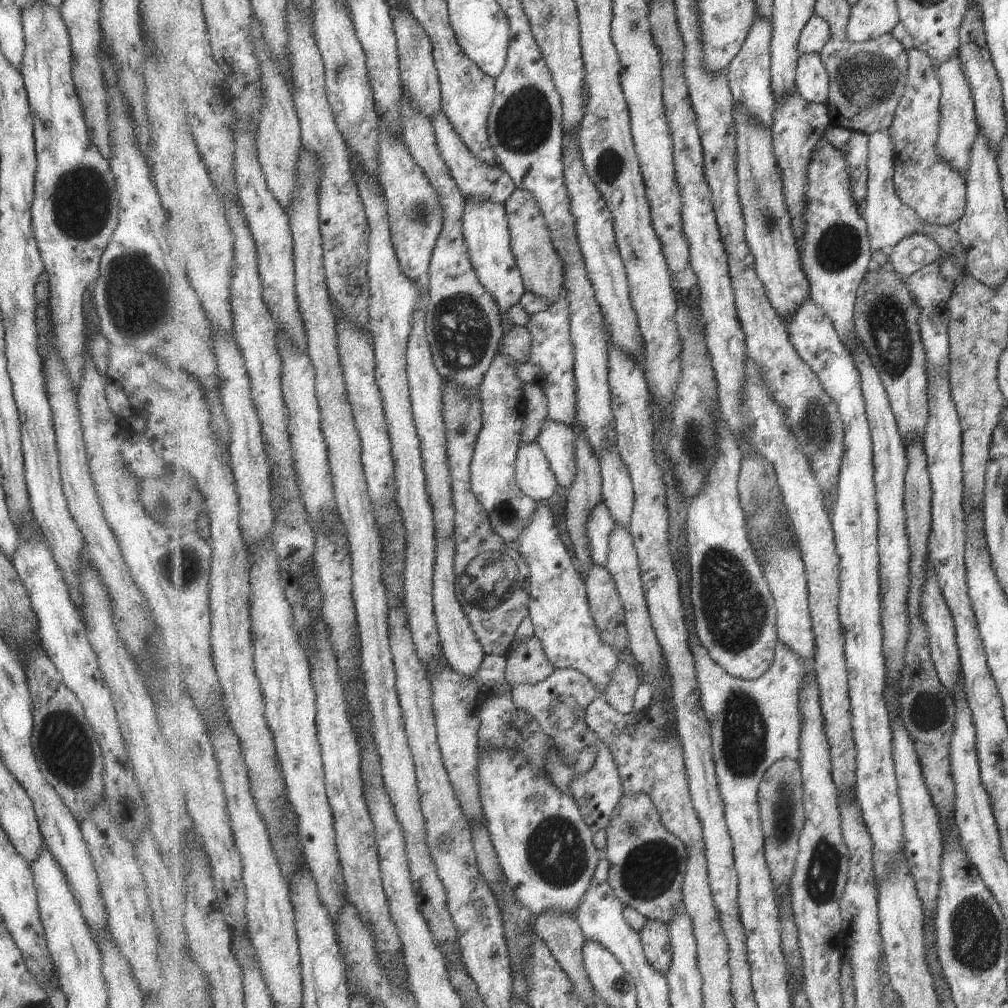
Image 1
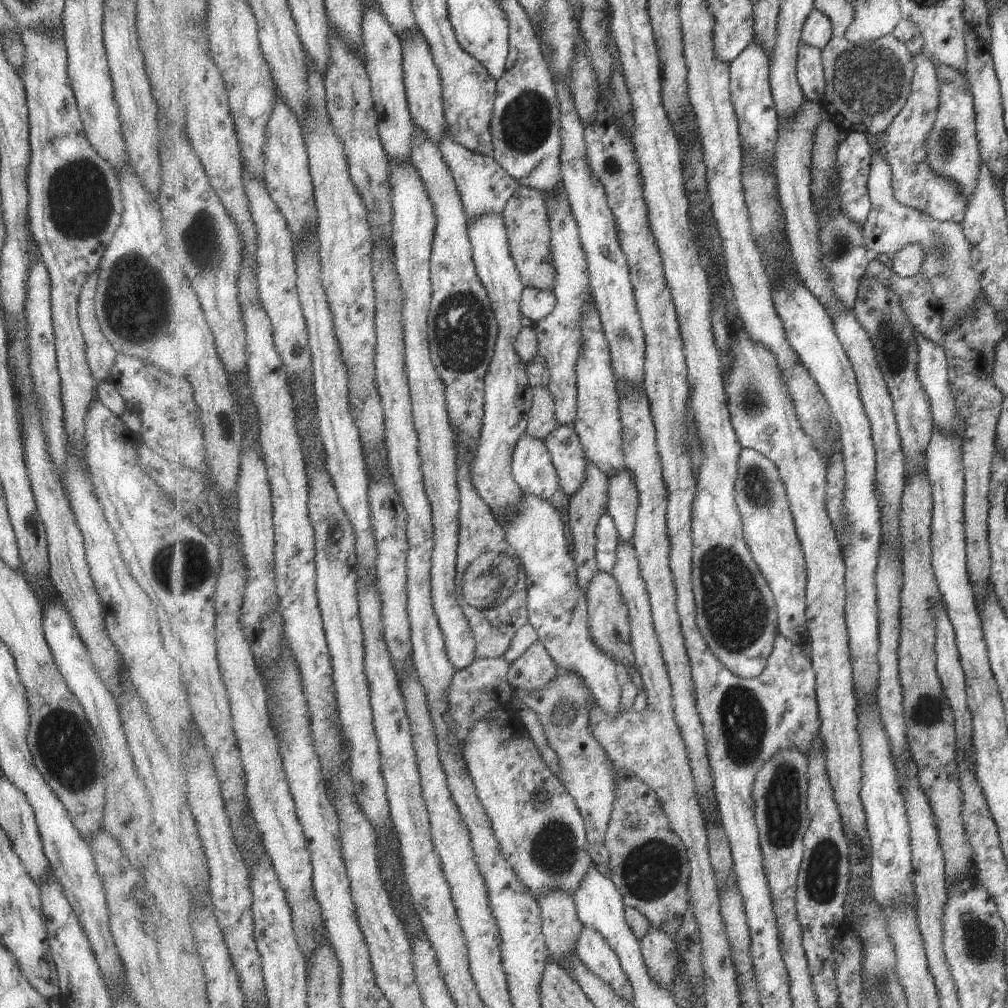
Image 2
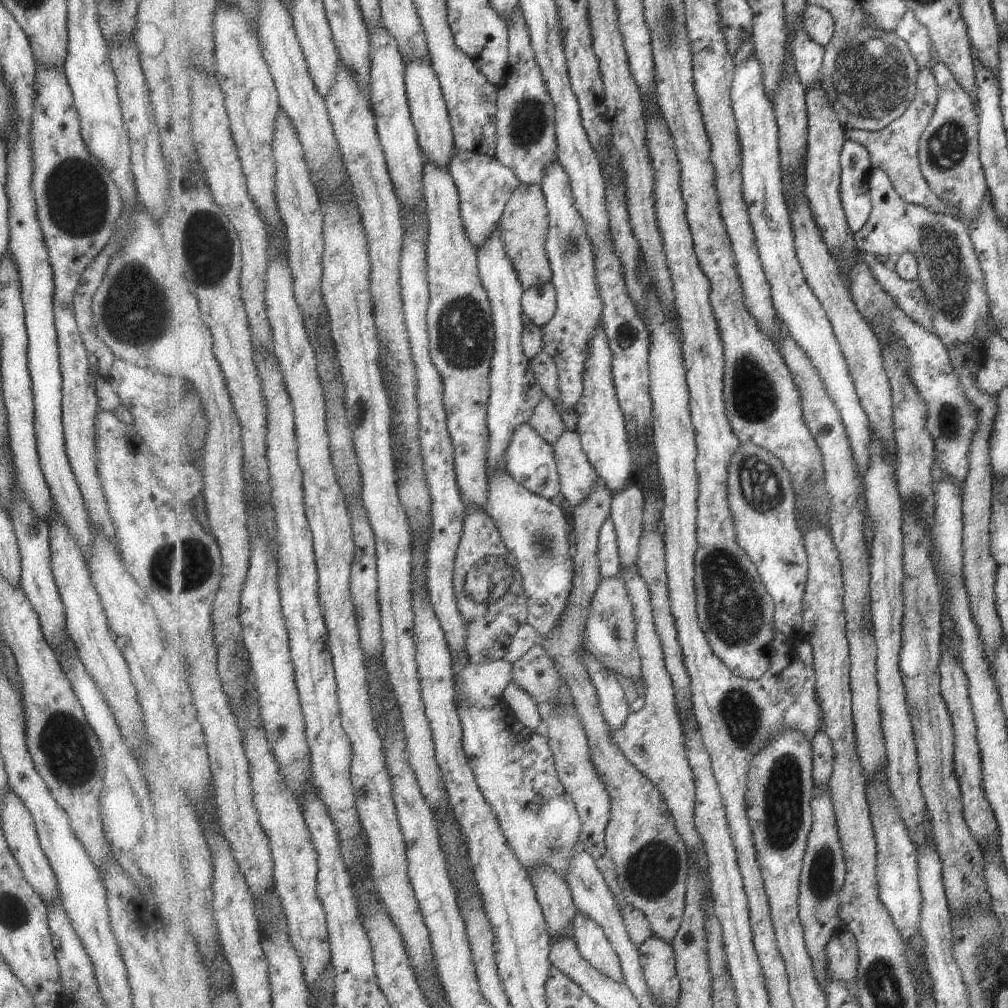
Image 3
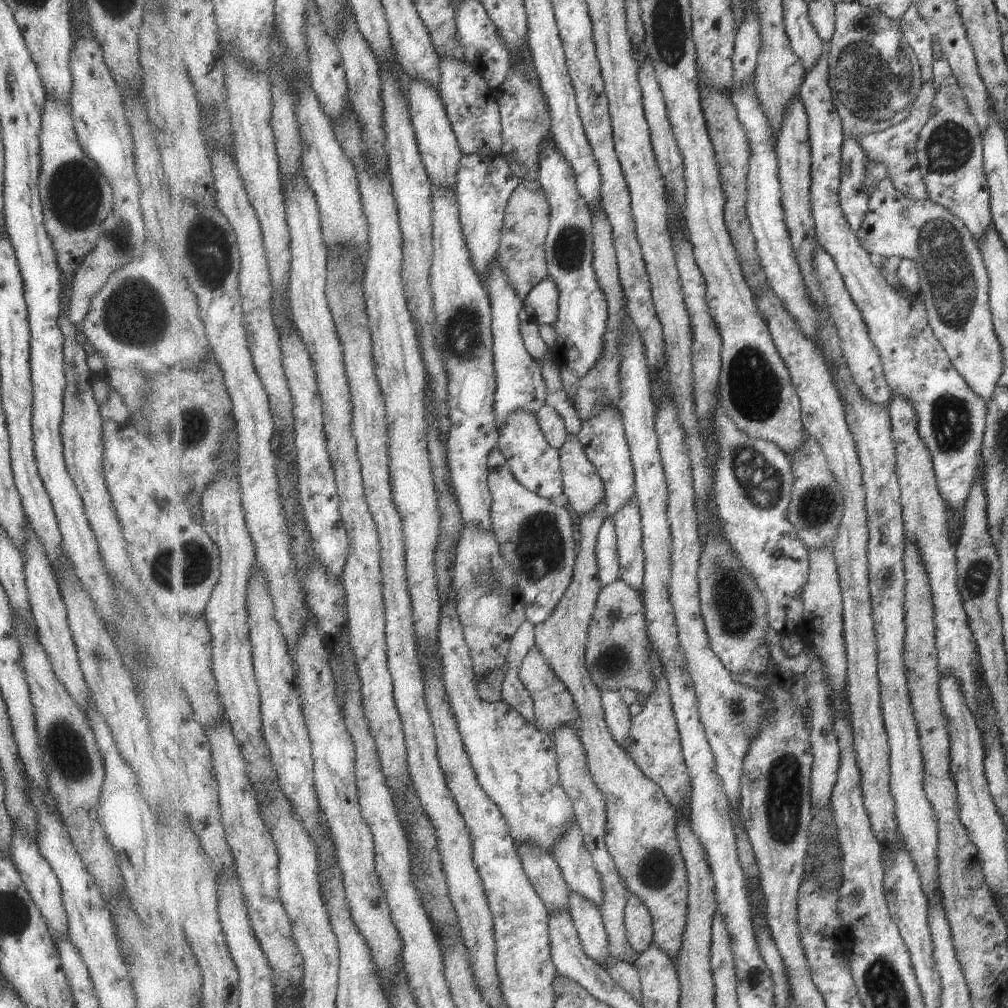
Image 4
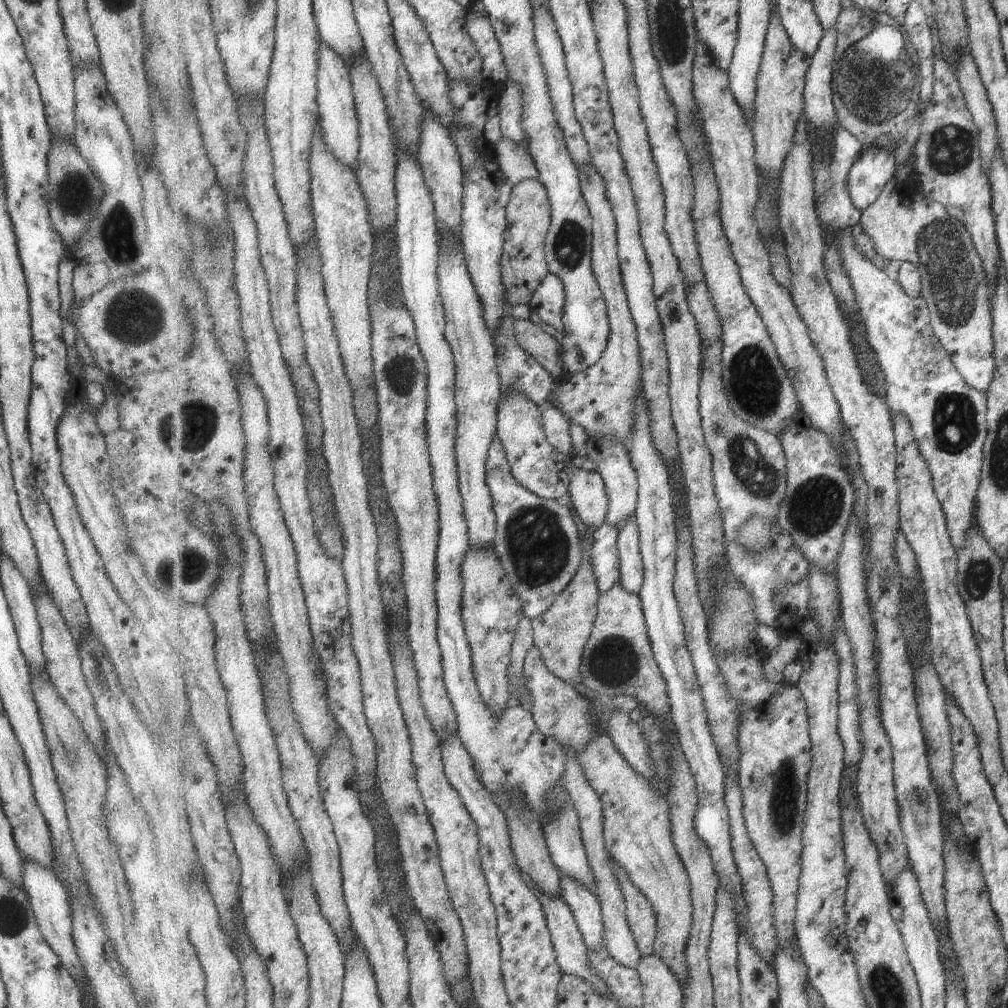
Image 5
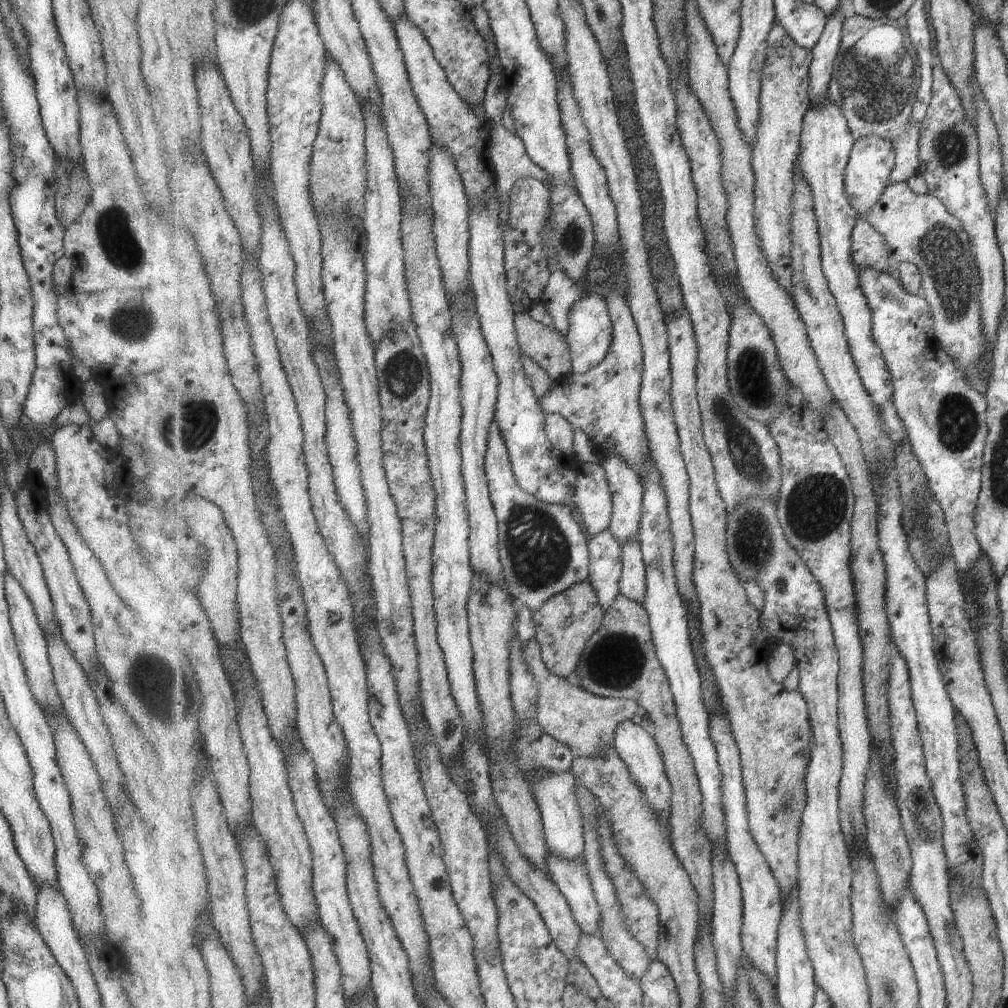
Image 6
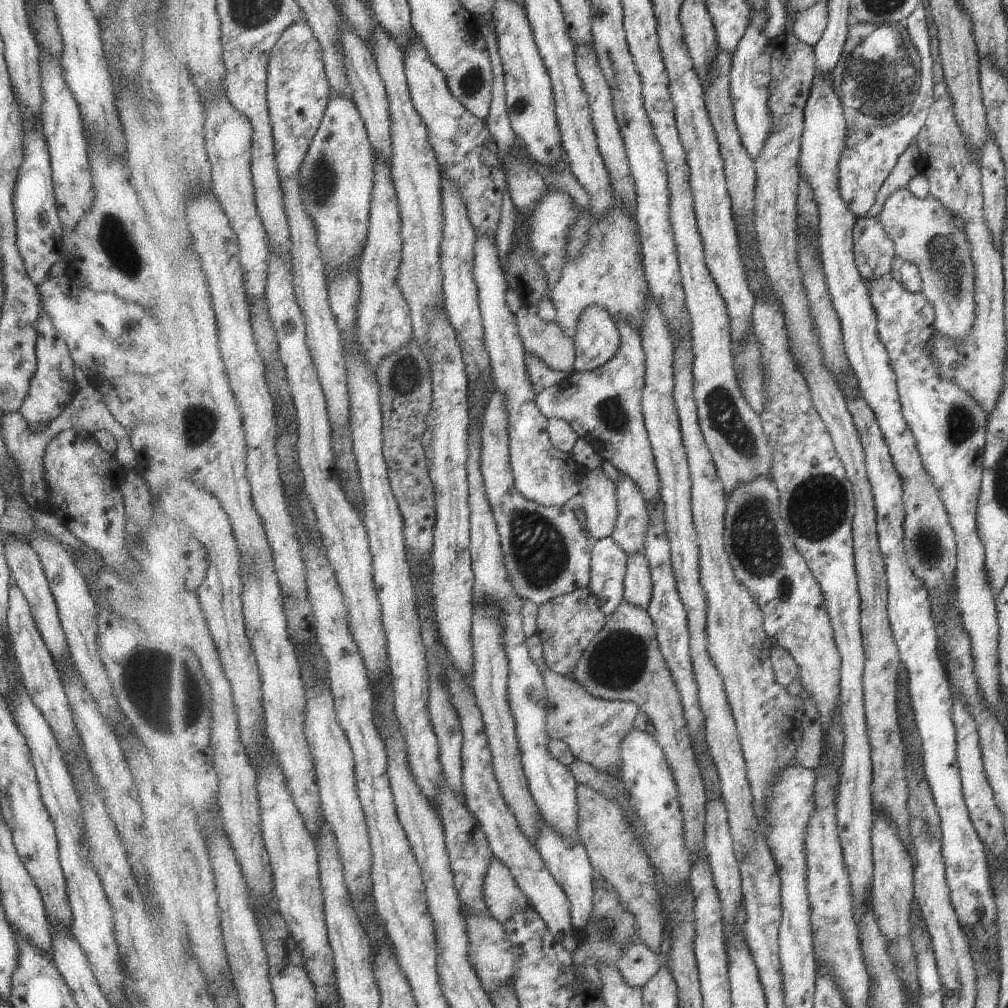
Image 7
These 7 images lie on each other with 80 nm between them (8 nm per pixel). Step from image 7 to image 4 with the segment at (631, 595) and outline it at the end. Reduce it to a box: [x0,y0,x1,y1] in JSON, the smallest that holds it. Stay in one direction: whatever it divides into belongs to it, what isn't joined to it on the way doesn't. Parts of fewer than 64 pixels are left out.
[614,494,646,592]

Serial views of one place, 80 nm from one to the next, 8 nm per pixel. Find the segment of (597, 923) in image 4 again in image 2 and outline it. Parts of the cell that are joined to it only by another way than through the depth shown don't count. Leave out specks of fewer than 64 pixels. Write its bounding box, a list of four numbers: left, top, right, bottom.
[576,926,634,1002]

